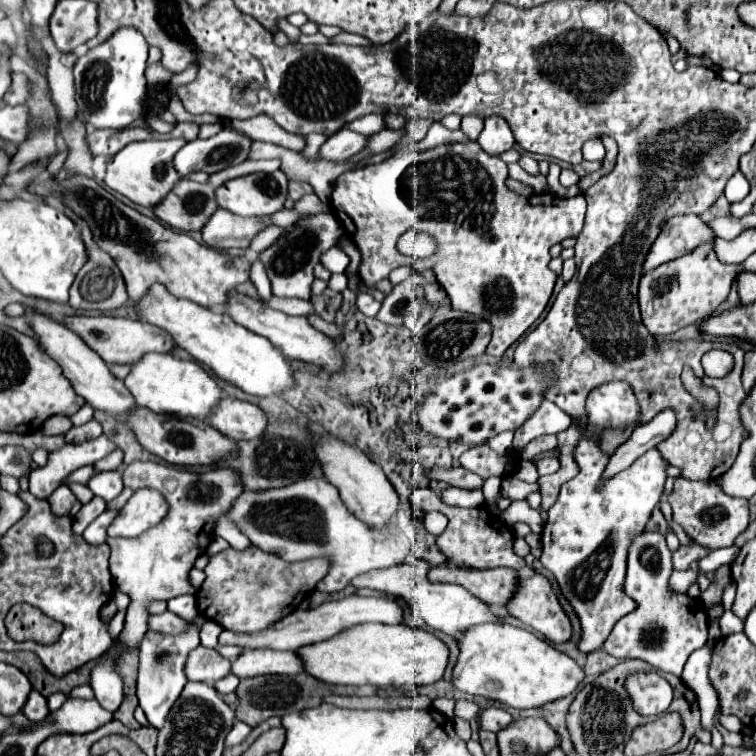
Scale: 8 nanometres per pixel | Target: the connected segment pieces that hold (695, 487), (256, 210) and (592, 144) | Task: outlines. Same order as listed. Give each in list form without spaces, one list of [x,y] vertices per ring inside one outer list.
[[[676,478],[668,502],[674,512],[674,522],[682,524],[682,528],[694,542],[710,546],[710,550],[732,546],[736,536],[744,532],[750,522],[748,500],[728,498],[728,494],[724,494],[716,482],[688,482],[684,478]]]
[[[282,170],[240,176],[216,190],[218,206],[240,216],[270,216],[284,208],[286,196],[288,180]]]
[[[588,140],[582,146],[582,158],[584,160],[602,160],[604,158],[604,144],[602,140]]]

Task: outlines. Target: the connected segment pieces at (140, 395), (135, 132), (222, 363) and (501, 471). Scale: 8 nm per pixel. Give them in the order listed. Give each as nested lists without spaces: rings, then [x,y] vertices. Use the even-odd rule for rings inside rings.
[[[144,354],[138,362],[132,364],[124,384],[138,406],[146,406],[154,412],[172,414],[180,418],[206,420],[212,412],[212,406],[216,406],[216,402],[222,398],[222,390],[218,388],[216,380],[208,372],[204,372],[202,366],[192,360],[176,358],[172,354]]]
[[[130,126],[122,130],[90,130],[86,134],[86,144],[90,148],[92,156],[104,156],[112,158],[116,152],[120,152],[126,144],[136,140],[150,140],[156,134],[148,126]]]
[[[154,284],[148,294],[144,294],[136,302],[134,308],[146,322],[166,330],[172,340],[196,362],[208,366],[220,380],[226,380],[248,394],[278,396],[282,390],[294,386],[290,366],[282,352],[262,336],[248,332],[244,326],[236,324],[228,314],[208,310],[190,300],[172,298],[172,294],[168,294],[168,290],[160,284]]]
[[[488,444],[484,446],[474,446],[468,448],[460,458],[458,458],[460,466],[480,474],[482,480],[488,480],[490,476],[498,476],[504,478],[506,474],[512,474],[516,470],[516,458],[512,454],[500,456],[496,454]]]

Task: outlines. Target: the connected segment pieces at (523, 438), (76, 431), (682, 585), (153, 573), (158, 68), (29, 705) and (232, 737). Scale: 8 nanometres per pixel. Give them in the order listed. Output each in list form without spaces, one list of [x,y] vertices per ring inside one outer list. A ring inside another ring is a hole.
[[[544,402],[540,410],[536,410],[536,416],[528,418],[528,422],[522,426],[522,430],[516,430],[513,439],[513,447],[523,449],[529,442],[544,434],[560,434],[568,430],[572,420],[568,414],[564,414],[558,406],[552,402]]]
[[[90,420],[78,428],[70,428],[66,434],[66,442],[84,442],[84,440],[92,440],[100,434],[102,434],[102,426],[96,420]]]
[[[674,570],[669,581],[669,588],[674,592],[684,593],[688,590],[690,582],[694,582],[696,578],[698,578],[698,572],[694,570]]]
[[[132,462],[124,468],[122,478],[124,478],[124,486],[132,488],[134,492],[140,490],[140,488],[152,488],[152,490],[158,490],[168,502],[168,514],[160,520],[160,524],[152,526],[150,530],[146,530],[138,538],[107,537],[106,539],[111,550],[110,572],[114,576],[114,584],[116,584],[118,590],[126,592],[132,598],[132,604],[126,612],[126,624],[124,624],[124,630],[118,636],[118,640],[124,646],[136,648],[140,644],[140,640],[144,638],[144,634],[148,632],[148,626],[146,626],[146,622],[148,622],[148,612],[146,612],[148,600],[170,600],[170,598],[176,598],[176,596],[182,596],[182,594],[196,594],[196,588],[188,580],[188,572],[192,570],[196,558],[200,554],[204,554],[208,544],[212,542],[212,534],[214,534],[214,526],[216,526],[218,518],[242,494],[242,484],[240,484],[240,474],[236,474],[234,468],[216,468],[216,470],[210,470],[210,472],[196,474],[196,472],[168,468],[168,464],[164,464],[164,462]]]
[[[156,62],[156,64],[148,64],[148,66],[146,66],[144,76],[146,76],[148,84],[152,86],[152,84],[158,84],[158,82],[168,82],[174,74],[168,72],[168,70],[162,66],[162,62]]]
[[[36,690],[30,692],[28,702],[26,702],[26,706],[24,706],[22,712],[24,712],[28,718],[32,718],[32,720],[44,720],[44,718],[50,714],[46,698],[44,698],[40,692],[36,692]]]
[[[234,722],[234,726],[232,726],[232,730],[228,732],[228,736],[226,736],[226,744],[228,746],[234,746],[234,744],[240,744],[248,734],[250,734],[250,726],[246,726],[246,724],[242,724],[242,722]]]

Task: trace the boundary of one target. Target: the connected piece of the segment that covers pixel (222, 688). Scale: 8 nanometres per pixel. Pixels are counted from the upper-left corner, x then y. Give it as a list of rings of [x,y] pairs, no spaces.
[[[228,674],[228,676],[224,676],[220,682],[216,682],[216,684],[214,684],[214,688],[216,688],[216,692],[218,692],[218,694],[222,694],[222,696],[224,696],[224,694],[234,692],[234,690],[236,690],[236,686],[238,686],[238,682],[240,682],[240,680],[238,680],[234,674]]]

